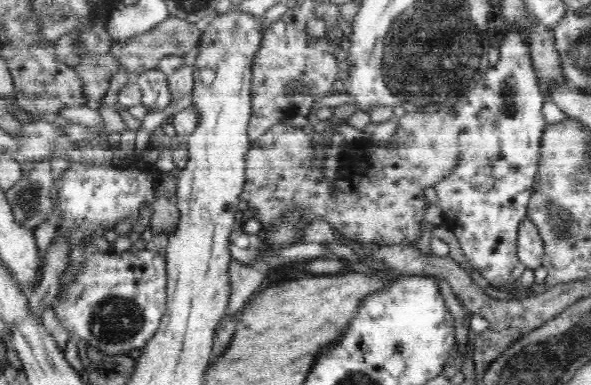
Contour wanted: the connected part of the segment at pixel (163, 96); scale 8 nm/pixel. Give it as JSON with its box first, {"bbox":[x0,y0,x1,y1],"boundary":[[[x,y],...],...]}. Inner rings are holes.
{"bbox":[135,68,171,110],"boundary":[[[159,68],[151,69],[136,76],[135,82],[142,92],[142,104],[153,110],[165,110],[171,104],[171,91],[167,85],[167,75]]]}

